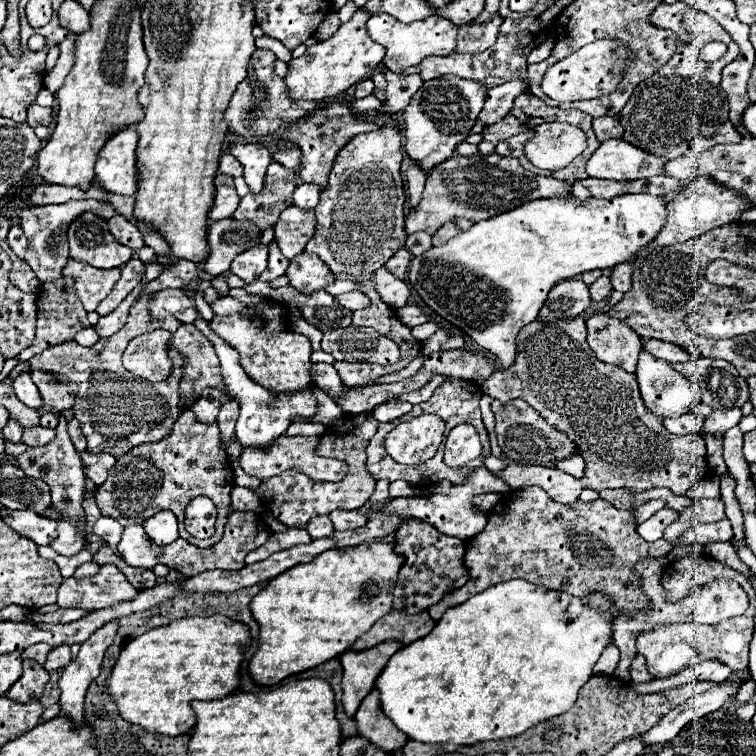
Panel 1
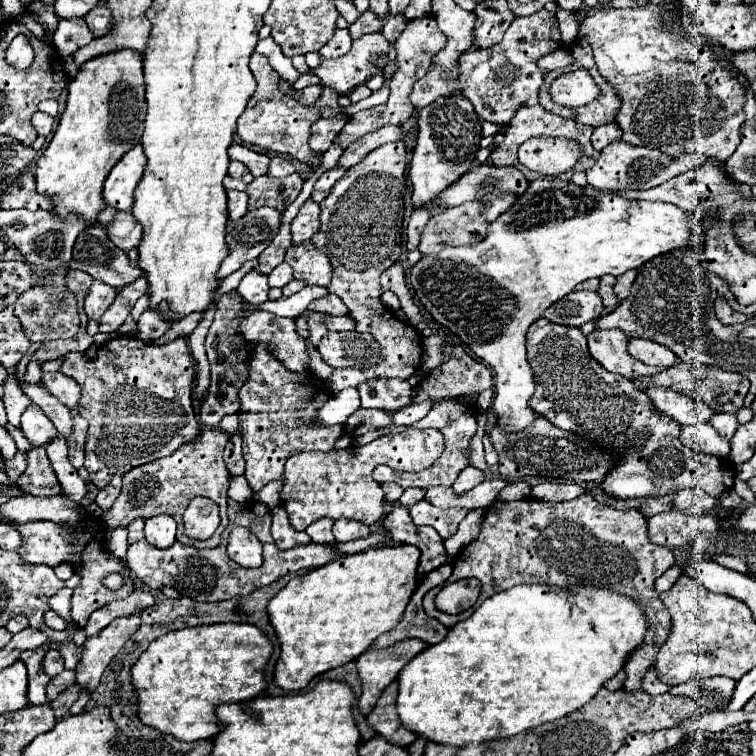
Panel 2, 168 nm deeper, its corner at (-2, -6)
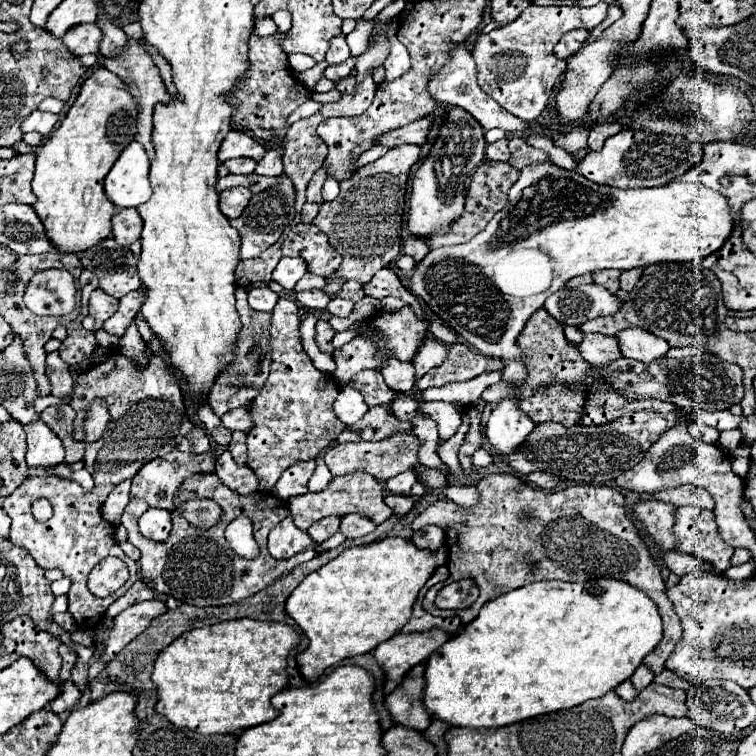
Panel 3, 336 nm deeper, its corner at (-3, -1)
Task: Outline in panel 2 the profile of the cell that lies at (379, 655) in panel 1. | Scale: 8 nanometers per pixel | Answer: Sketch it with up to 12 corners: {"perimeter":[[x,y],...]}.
{"perimeter":[[402,640],[356,658],[358,710],[368,716],[382,690],[426,644]]}

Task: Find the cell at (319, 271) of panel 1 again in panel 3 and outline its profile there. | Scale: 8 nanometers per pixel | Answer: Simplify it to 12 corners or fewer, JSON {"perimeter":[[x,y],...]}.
{"perimeter":[[299,223],[283,255],[303,257],[319,277],[335,273],[341,255],[313,223]]}

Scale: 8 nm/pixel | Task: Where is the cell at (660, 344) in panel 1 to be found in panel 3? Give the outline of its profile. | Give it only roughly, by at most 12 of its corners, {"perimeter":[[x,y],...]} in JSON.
{"perimeter":[[645,329],[615,335],[623,357],[643,363],[669,351],[667,341]]}

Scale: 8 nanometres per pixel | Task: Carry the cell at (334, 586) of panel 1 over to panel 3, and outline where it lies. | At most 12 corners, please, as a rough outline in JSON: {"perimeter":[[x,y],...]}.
{"perimeter":[[445,545],[349,547],[285,605],[313,683],[411,619]]}

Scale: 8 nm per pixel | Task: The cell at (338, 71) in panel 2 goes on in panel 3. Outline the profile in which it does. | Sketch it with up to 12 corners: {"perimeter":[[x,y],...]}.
{"perimeter":[[355,57],[327,67],[325,77],[331,81],[345,79],[355,69]]}

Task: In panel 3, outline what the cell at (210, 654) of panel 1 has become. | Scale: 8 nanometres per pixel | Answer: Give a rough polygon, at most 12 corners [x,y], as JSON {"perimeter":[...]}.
{"perimeter":[[235,619],[163,649],[157,713],[195,733],[273,721],[299,635]]}

